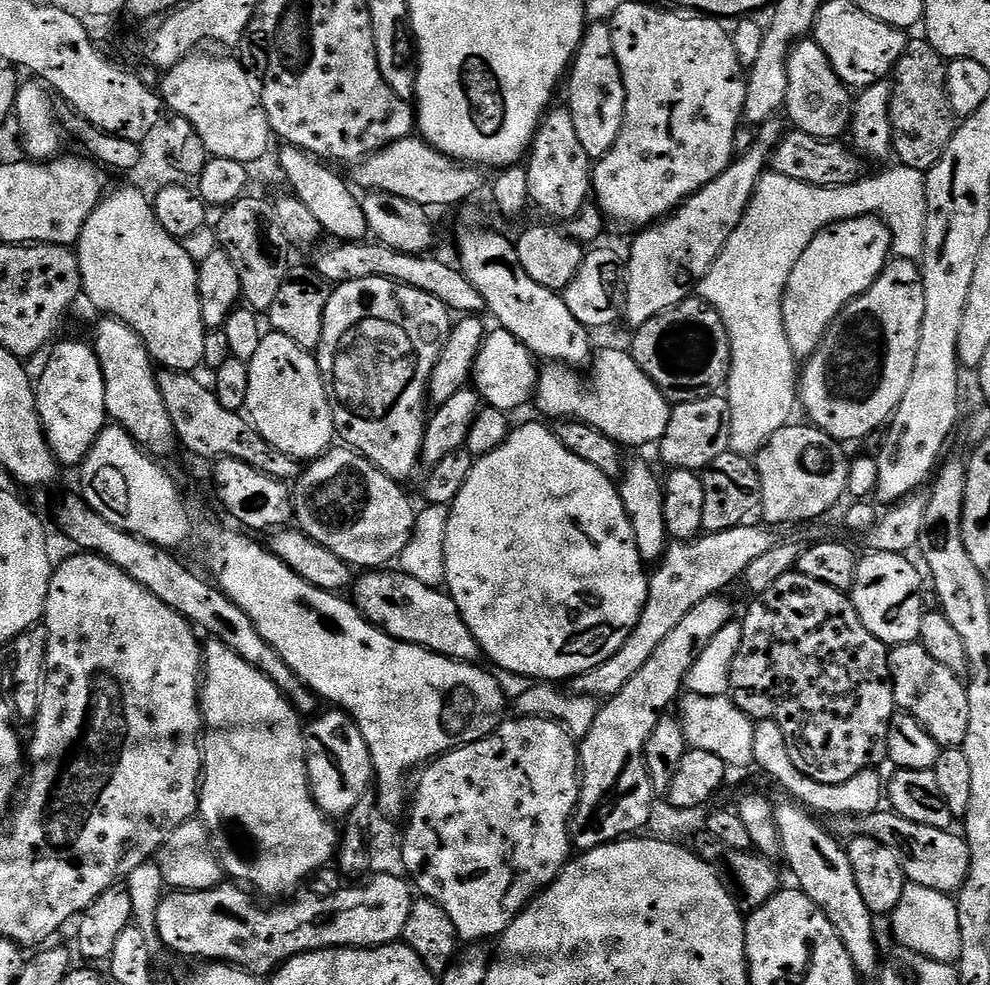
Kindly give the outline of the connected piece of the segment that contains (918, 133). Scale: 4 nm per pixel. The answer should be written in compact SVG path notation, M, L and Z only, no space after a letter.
M909 39L902 58L896 64L894 79L891 81L892 97L890 98L890 126L892 127L892 150L903 167L913 168L927 173L942 158L946 146L950 146L950 138L958 127L958 118L952 113L952 107L946 94L946 70L948 65L944 57L930 46L927 39Z

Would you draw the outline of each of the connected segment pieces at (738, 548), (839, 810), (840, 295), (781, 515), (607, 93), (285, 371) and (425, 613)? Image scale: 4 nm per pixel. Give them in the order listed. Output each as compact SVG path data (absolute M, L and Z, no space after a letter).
M748 527L709 532L687 542L669 543L662 563L649 575L648 597L638 618L638 626L634 626L630 638L626 638L624 645L610 658L606 658L602 666L594 666L594 670L572 677L571 691L575 695L590 696L600 702L618 694L618 690L622 690L622 686L626 686L626 682L630 682L630 678L634 678L634 674L646 666L650 654L658 650L666 634L670 634L670 630L674 630L674 626L678 626L678 622L682 622L682 618L686 618L686 614L690 614L698 602L728 590L724 588L730 587L735 580L737 583L754 558L766 554L766 550L772 548L774 537L768 533L771 531L767 527Z
M762 720L756 724L754 764L757 769L760 767L774 783L781 784L792 795L789 797L795 803L821 817L869 816L881 811L886 800L886 784L883 779L880 781L881 773L876 770L854 774L854 778L850 782L841 784L823 784L814 782L814 778L806 778L806 774L802 774L802 770L798 770L798 766L794 766L794 762L790 762L790 754L786 750L786 734L782 734L782 726L778 726L773 720Z
M859 216L831 224L802 250L802 258L790 270L790 282L786 282L782 298L782 322L797 361L803 362L814 355L840 311L874 286L891 252L892 235L878 216Z
M789 422L784 425L778 434L774 434L760 447L754 457L756 471L760 474L760 507L764 512L763 523L772 524L804 524L807 520L816 520L824 516L840 499L845 499L848 490L849 457L844 457L844 452L839 443L827 436L823 430L811 423L796 424Z
M589 23L584 30L584 37L572 58L570 71L566 76L568 100L566 106L574 118L574 126L586 154L594 162L600 160L618 142L622 130L624 111L626 110L626 90L614 54L614 38L611 23Z
M269 331L261 335L260 345L254 358L247 361L250 374L250 390L246 390L244 408L253 426L266 438L266 442L275 451L292 457L297 462L311 462L324 455L333 447L337 439L336 423L332 413L332 401L324 389L324 379L313 353L307 352L298 342L290 342L286 334Z
M368 570L355 577L350 602L364 619L382 629L391 640L422 646L451 660L476 662L481 659L478 642L447 591L422 586L418 578L410 578L402 571L388 571L392 570Z

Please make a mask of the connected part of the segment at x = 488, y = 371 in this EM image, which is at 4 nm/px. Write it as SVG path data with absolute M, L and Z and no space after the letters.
M497 327L495 331L489 331L485 335L484 345L476 358L474 388L487 407L512 414L515 413L515 408L520 408L527 400L529 403L533 399L538 379L538 364L528 348L522 346L518 338L514 338L514 334L502 327Z

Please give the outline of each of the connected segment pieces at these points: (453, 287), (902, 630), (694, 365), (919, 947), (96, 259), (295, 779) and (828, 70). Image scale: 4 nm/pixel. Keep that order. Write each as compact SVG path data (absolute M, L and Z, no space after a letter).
M328 242L319 249L314 267L316 273L335 286L354 282L358 278L386 278L406 286L414 286L414 290L422 290L426 294L434 294L438 302L442 302L452 314L480 314L485 311L482 294L474 287L459 267L447 264L444 260L424 260L423 255L411 256L393 248L387 248L379 242L357 242L345 244L343 242Z
M889 552L868 554L865 560L863 557L857 563L850 589L850 599L858 610L858 618L862 618L862 626L866 626L874 638L889 646L917 643L926 611L924 600L920 597L921 569L916 569L908 559L907 555Z
M699 298L686 299L670 310L666 310L661 316L650 318L650 322L635 329L634 335L636 337L630 345L634 362L642 366L642 370L673 405L698 402L707 396L717 395L727 385L728 371L732 365L730 338L726 334L726 326L718 310L714 310L706 301Z
M906 882L902 899L890 914L893 939L901 946L936 961L955 963L960 958L961 930L955 899L945 892Z
M120 188L117 192L109 191L94 210L94 214L90 214L90 218L82 230L80 239L74 245L74 251L78 258L78 266L80 267L80 286L83 299L85 301L88 299L100 311L100 314L103 314L105 317L113 320L121 320L126 326L134 329L148 348L148 353L152 355L153 361L161 369L192 374L197 371L196 367L199 369L203 365L202 346L204 345L206 329L202 322L202 306L198 302L198 274L196 273L198 264L197 261L190 258L190 254L184 249L181 241L175 240L173 236L166 234L166 230L162 230L162 226L154 214L147 195L144 197L136 188Z
M209 639L207 643L202 648L202 779L198 816L208 833L212 855L229 881L247 886L261 897L288 898L311 872L335 857L338 828L314 802L308 785L301 713L265 672L250 666L250 662L242 662L222 642Z
M815 38L796 41L788 50L788 85L783 111L792 119L793 129L810 134L819 140L836 142L849 131L852 123L853 93L834 74L822 46Z

